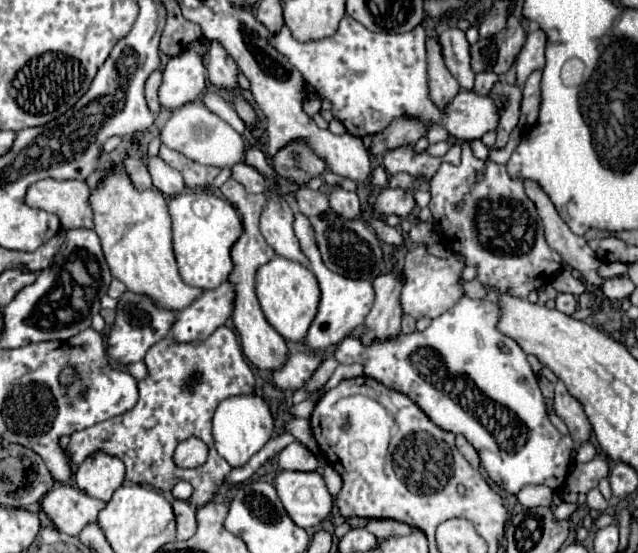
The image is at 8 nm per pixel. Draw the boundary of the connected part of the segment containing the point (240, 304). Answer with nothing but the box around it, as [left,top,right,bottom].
[222,180,288,370]

